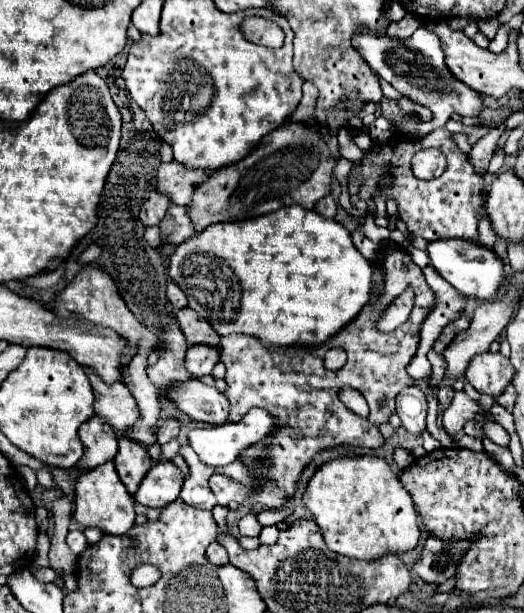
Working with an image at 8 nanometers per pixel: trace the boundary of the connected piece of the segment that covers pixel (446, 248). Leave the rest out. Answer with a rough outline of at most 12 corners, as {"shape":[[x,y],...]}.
{"shape":[[428,244],[430,266],[458,292],[492,300],[504,282],[492,250]]}

